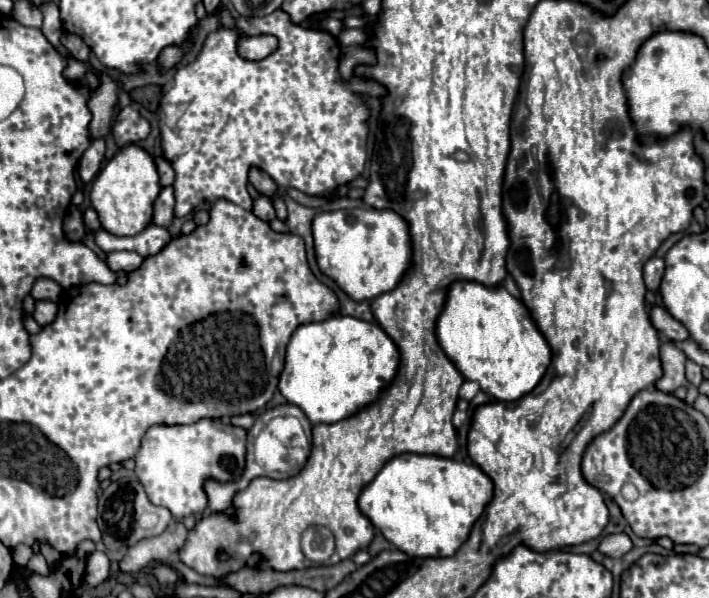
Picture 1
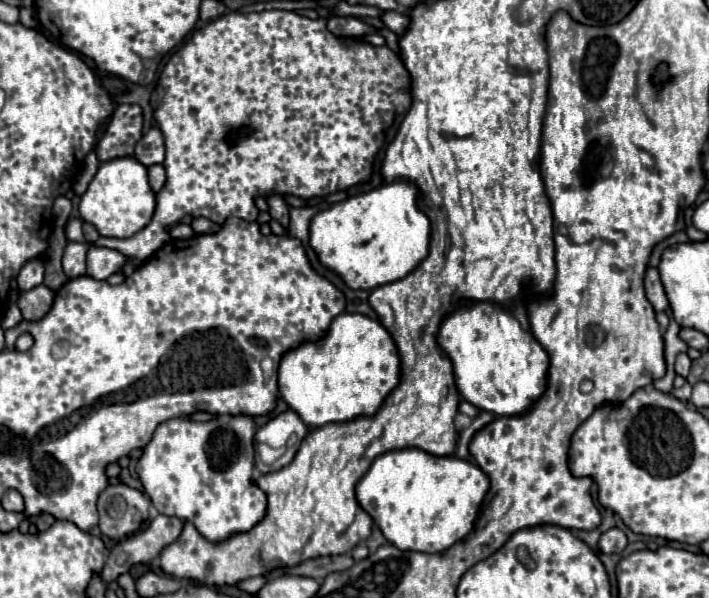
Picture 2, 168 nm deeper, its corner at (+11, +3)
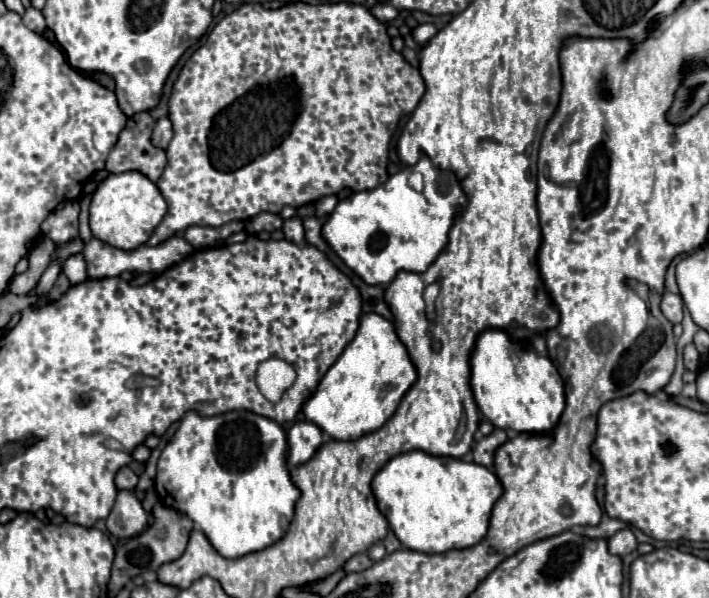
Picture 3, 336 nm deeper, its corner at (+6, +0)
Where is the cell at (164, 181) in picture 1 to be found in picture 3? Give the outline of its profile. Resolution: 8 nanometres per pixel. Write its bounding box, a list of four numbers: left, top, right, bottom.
[152,117,172,151]

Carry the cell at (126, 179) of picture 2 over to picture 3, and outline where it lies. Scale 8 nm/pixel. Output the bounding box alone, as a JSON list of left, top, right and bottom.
[90,171,166,251]

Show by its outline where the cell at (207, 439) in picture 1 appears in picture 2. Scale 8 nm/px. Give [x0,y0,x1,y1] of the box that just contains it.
[137,414,267,542]

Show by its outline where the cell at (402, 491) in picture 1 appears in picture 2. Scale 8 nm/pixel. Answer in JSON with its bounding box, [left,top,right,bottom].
[357,448,489,554]

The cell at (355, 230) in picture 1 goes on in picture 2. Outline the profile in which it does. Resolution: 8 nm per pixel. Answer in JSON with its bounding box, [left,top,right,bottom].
[309,180,431,290]

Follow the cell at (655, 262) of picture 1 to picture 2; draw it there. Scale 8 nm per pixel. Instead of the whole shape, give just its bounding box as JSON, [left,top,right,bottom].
[645,268,669,312]

